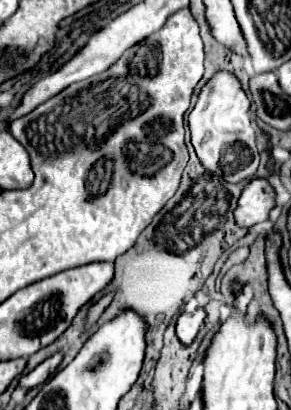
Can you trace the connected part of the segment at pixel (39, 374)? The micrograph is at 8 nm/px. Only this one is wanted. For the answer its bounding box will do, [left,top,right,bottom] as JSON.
[18,354,62,390]

